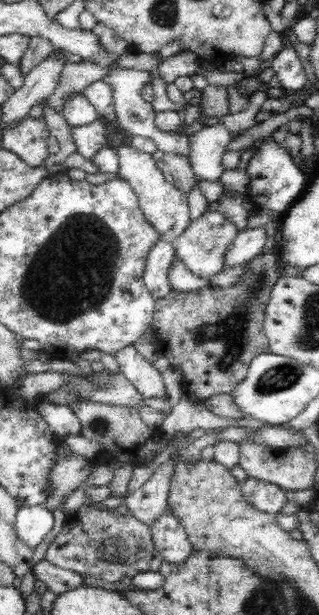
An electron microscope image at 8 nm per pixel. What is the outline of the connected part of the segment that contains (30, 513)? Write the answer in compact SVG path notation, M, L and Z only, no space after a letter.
M44 504L18 508L16 513L17 536L33 549L53 529L55 517L53 512Z

